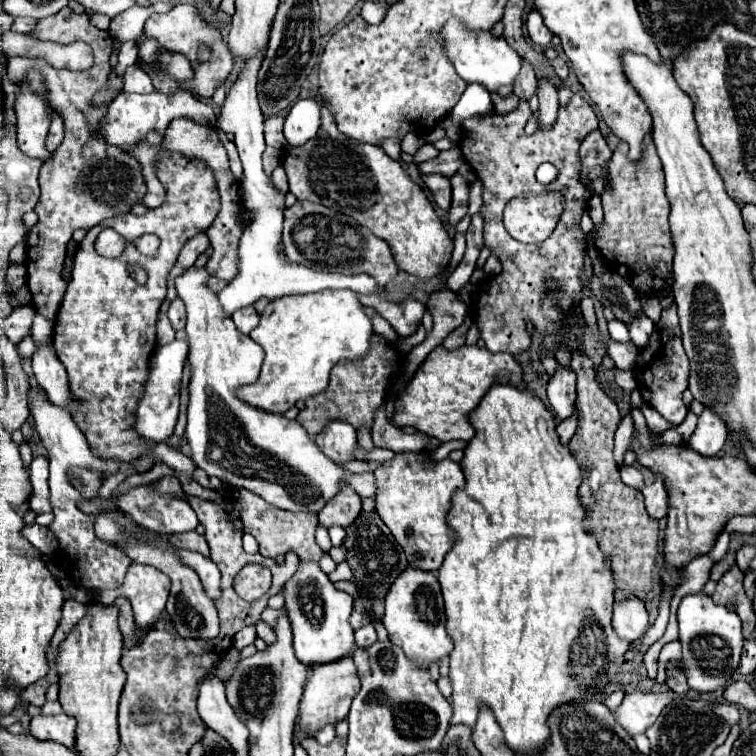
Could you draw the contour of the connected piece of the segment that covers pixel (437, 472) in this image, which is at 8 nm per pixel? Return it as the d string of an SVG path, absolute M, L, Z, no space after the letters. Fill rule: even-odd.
M398 453L392 461L386 461L380 469L376 469L376 511L404 549L410 567L438 571L444 555L452 549L456 539L456 533L446 523L452 507L452 495L464 489L466 479L460 465L450 459L438 461L438 465L430 471L426 471L422 465L424 459L420 459L418 453Z

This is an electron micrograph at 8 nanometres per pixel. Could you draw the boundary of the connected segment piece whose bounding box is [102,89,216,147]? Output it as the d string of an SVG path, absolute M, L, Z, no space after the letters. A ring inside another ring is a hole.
M178 89L174 93L154 91L154 93L148 93L148 95L120 93L108 107L104 127L102 127L102 135L106 137L106 141L110 145L130 147L130 145L140 143L146 137L146 133L150 133L150 131L158 131L160 135L164 135L168 123L176 117L188 117L188 119L192 119L200 125L216 125L216 115L214 115L212 107L202 103L200 99L196 99L186 89Z

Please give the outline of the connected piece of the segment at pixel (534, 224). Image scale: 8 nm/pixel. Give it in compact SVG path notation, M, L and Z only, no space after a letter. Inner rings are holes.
M556 193L516 197L504 211L504 227L522 243L540 243L552 231L562 213L562 199Z

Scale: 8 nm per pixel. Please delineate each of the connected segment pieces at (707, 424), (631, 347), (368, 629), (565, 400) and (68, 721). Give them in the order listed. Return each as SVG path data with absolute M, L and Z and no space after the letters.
M704 409L698 417L698 427L690 437L690 447L706 457L714 457L726 443L728 425L714 413L714 409Z
M608 341L606 351L608 351L608 355L612 357L612 361L616 363L618 369L622 369L622 371L634 369L634 359L638 357L638 347L634 343Z
M368 623L356 631L356 647L366 647L374 641L376 641L376 631L374 631L372 623Z
M558 367L548 383L548 403L558 421L566 421L574 413L576 373L570 367Z
M38 715L30 723L30 735L40 741L56 741L66 747L74 747L76 743L76 721L66 715Z

